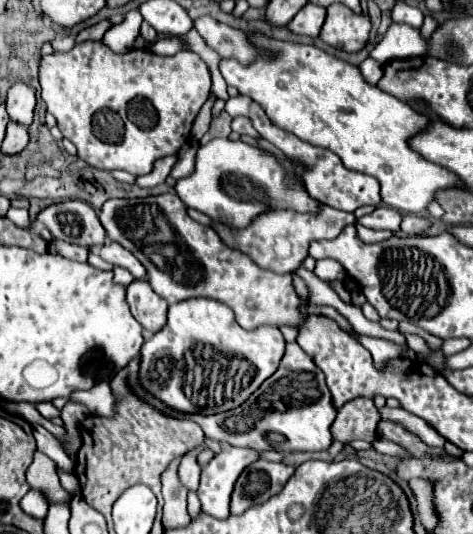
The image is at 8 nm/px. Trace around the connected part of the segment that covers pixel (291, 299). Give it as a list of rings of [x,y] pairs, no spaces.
[[[175,193],[143,199],[109,199],[101,207],[101,225],[107,237],[131,251],[147,269],[147,279],[157,295],[169,303],[191,297],[209,297],[229,305],[237,323],[251,331],[261,325],[295,325],[305,321],[297,311],[301,299],[295,293],[291,275],[277,275],[259,269],[247,255],[223,245],[219,235],[187,215]]]

